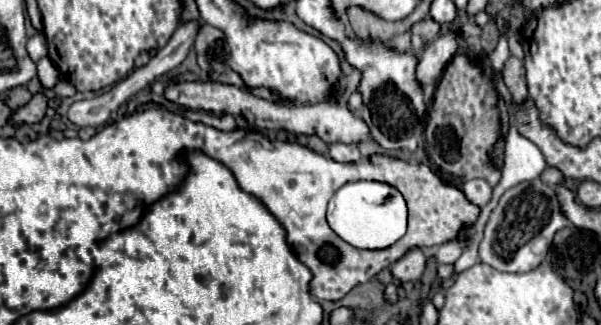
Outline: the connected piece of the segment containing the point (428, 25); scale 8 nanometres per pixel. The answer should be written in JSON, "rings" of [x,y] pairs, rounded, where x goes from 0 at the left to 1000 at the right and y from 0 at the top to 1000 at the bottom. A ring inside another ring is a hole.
{"rings":[[[714,52],[691,71],[684,83],[684,132],[687,132],[687,157],[697,163],[700,151],[707,151],[710,132],[717,132],[724,114],[730,108],[730,71],[717,65]]]}

